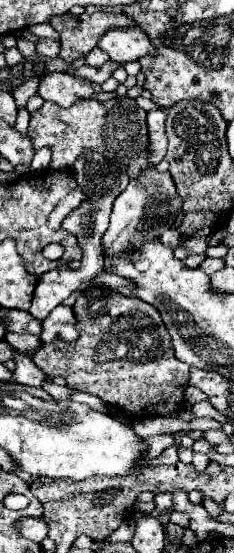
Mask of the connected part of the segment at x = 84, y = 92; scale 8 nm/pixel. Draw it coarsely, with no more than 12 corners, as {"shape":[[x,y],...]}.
{"shape":[[70,72],[40,74],[38,94],[66,108],[114,94]]}

